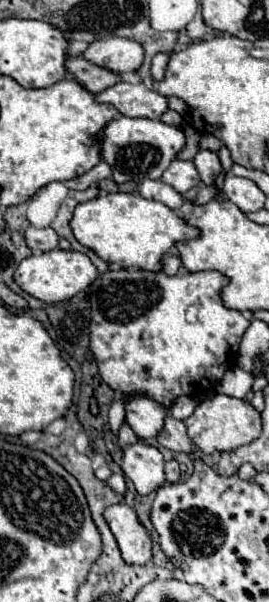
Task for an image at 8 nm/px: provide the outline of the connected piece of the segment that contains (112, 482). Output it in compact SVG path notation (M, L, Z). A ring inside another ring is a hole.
M113 474L106 480L107 485L116 493L123 494L126 490L126 479L122 474Z

